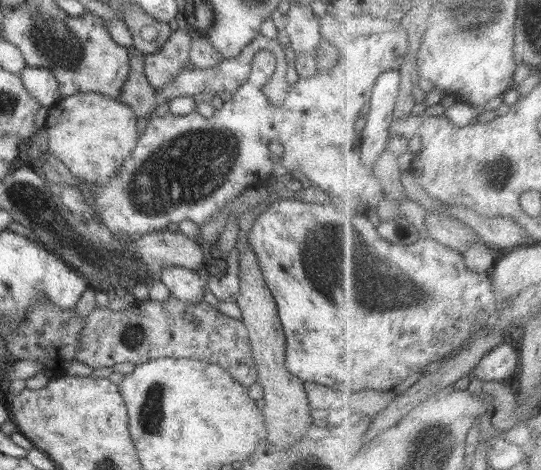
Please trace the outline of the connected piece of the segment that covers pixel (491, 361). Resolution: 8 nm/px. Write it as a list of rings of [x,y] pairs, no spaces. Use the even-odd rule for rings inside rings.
[[[507,342],[492,350],[475,368],[473,379],[486,382],[503,382],[517,374],[521,367],[522,351]]]

